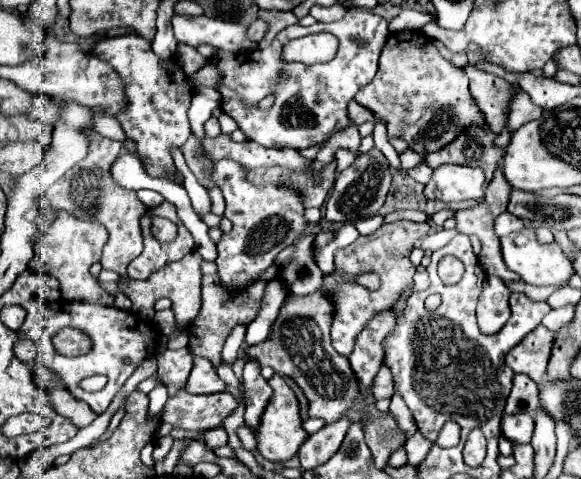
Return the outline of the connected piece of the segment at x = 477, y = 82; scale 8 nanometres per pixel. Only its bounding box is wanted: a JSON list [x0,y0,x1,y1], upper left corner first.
[464,65,512,133]

